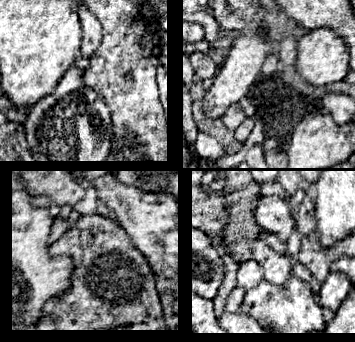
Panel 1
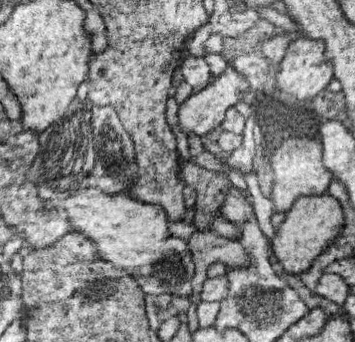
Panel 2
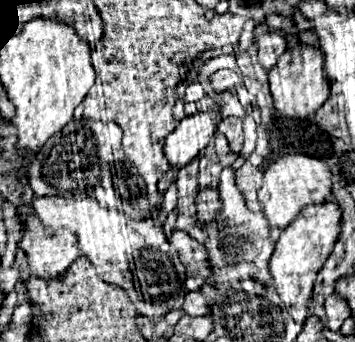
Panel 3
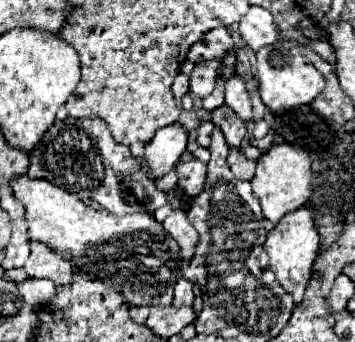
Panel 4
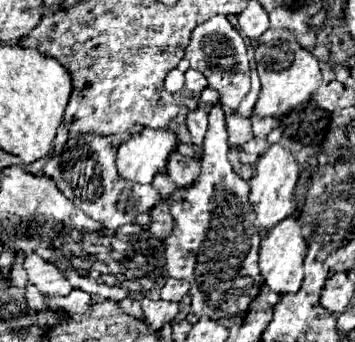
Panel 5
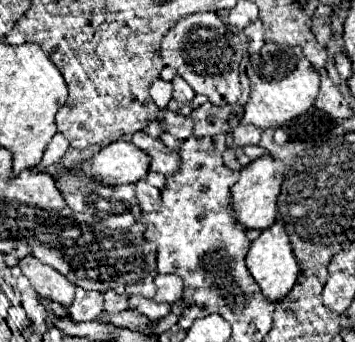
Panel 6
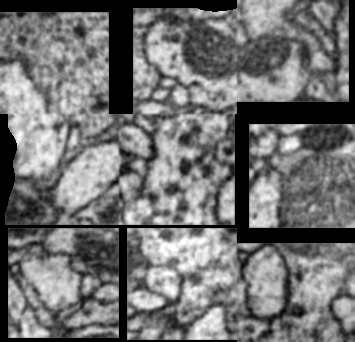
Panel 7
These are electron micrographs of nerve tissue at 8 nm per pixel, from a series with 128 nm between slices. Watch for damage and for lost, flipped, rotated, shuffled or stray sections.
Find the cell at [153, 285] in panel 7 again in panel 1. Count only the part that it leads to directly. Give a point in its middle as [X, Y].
[249, 273]

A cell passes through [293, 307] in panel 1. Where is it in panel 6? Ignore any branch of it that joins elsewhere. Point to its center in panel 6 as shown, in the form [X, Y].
[197, 236]

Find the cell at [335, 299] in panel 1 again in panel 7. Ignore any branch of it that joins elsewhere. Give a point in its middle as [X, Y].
[349, 313]

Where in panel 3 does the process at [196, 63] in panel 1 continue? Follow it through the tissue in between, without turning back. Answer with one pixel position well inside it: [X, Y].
[196, 91]

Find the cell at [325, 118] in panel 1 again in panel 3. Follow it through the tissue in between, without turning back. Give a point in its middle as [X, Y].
[299, 181]

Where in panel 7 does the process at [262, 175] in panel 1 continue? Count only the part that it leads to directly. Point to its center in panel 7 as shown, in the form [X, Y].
[206, 56]

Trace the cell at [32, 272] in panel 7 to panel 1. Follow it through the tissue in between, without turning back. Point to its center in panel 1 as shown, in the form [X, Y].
[3, 148]

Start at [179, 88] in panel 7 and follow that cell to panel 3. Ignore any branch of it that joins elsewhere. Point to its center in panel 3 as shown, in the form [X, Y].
[219, 83]

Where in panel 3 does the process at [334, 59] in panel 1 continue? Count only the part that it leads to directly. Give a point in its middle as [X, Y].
[298, 86]

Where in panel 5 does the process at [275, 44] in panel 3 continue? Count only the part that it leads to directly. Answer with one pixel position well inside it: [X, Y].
[254, 21]

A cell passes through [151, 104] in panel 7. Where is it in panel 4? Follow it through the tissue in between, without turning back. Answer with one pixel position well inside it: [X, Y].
[204, 133]

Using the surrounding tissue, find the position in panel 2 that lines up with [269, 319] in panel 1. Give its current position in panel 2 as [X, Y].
[253, 326]

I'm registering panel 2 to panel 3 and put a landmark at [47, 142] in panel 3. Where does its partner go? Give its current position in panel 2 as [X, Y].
[46, 135]

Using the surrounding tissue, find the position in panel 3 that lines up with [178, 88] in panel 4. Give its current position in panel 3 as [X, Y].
[184, 97]

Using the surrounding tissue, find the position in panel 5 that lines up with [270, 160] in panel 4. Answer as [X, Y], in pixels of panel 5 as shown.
[272, 158]

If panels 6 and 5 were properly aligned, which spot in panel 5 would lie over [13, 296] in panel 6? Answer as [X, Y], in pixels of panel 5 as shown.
[11, 299]

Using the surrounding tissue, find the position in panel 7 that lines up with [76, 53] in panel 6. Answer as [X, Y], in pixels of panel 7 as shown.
[68, 64]

